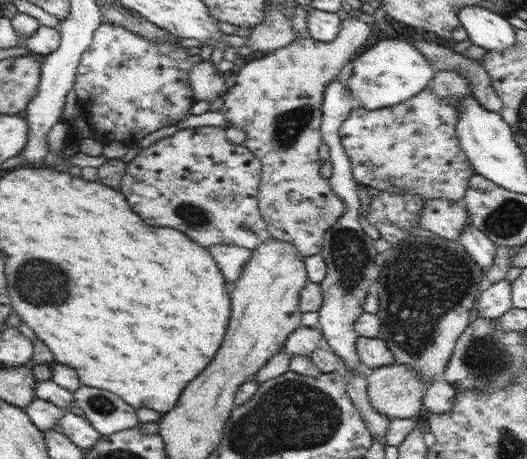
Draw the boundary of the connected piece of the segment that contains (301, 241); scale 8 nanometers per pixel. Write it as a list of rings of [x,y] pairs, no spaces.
[[[351,16],[341,21],[341,29],[332,42],[319,42],[309,36],[296,37],[288,46],[277,48],[269,55],[251,57],[244,67],[234,71],[236,84],[224,94],[224,104],[220,110],[226,117],[226,128],[223,129],[230,126],[242,128],[247,136],[243,144],[262,164],[258,208],[267,230],[274,239],[296,246],[304,260],[321,252],[324,235],[334,227],[346,208],[344,201],[332,191],[329,180],[320,173],[323,164],[319,148],[323,143],[321,120],[324,91],[333,78],[339,79],[343,66],[356,56],[356,50],[366,42],[371,27]]]

